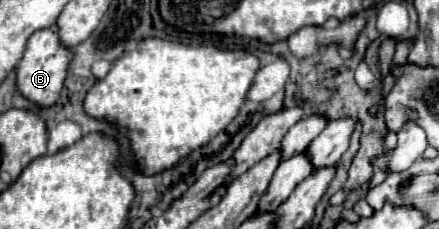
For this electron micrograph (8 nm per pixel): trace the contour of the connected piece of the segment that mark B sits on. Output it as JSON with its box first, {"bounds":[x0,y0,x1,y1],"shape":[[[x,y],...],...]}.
{"bounds":[17,24,75,108],"shape":[[[57,24],[51,26],[51,28],[47,28],[47,30],[37,30],[29,38],[29,44],[25,48],[25,54],[19,60],[19,64],[17,64],[17,88],[21,90],[21,94],[25,98],[37,102],[43,108],[55,104],[57,98],[59,98],[59,92],[63,88],[63,82],[67,78],[69,64],[71,64],[73,56],[75,56],[73,50],[61,44]]]}

